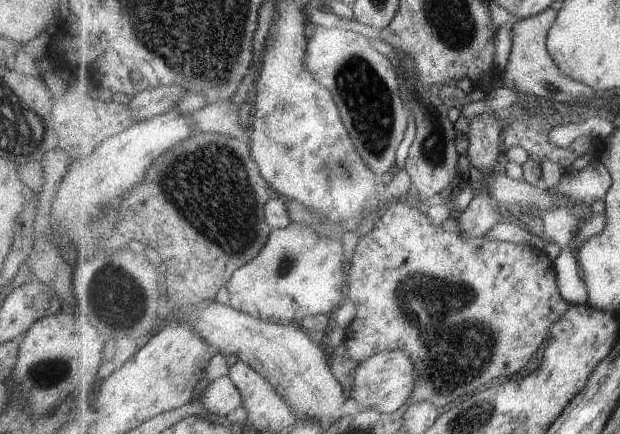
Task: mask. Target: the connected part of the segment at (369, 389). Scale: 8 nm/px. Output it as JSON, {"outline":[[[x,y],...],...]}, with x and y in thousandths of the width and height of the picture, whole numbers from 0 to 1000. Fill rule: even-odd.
{"outline":[[[637,806],[610,813],[603,823],[584,834],[571,855],[571,910],[568,917],[587,945],[610,942],[615,952],[639,949],[655,933],[668,892],[671,892],[671,841],[655,809]]]}

